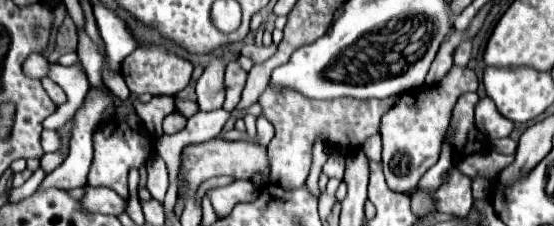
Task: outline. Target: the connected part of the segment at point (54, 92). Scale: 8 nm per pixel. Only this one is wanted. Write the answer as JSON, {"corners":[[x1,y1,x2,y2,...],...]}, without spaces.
{"corners":[[43,77,41,79,43,81,43,87,45,87,45,91,49,93,49,97,57,103,57,105,63,105,65,101,67,101,67,95,65,95,65,91,57,85,57,83,53,83,49,77]]}

